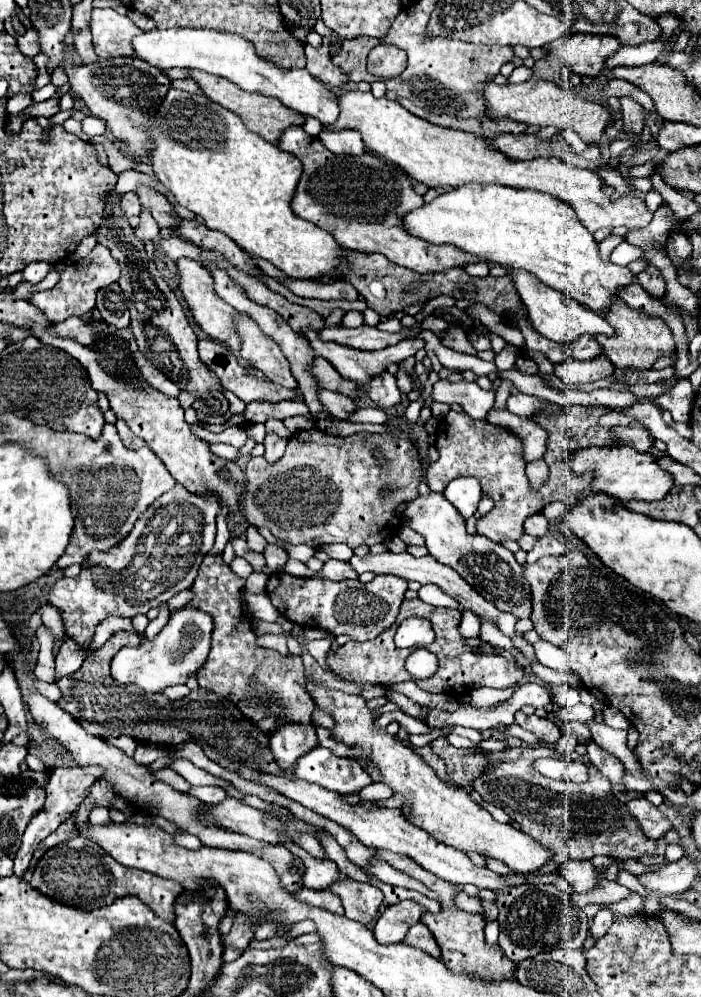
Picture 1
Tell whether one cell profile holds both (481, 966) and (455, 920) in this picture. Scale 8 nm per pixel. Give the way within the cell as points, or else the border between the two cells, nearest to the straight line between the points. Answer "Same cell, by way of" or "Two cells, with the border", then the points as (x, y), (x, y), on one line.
Same cell, by way of (473, 953)

